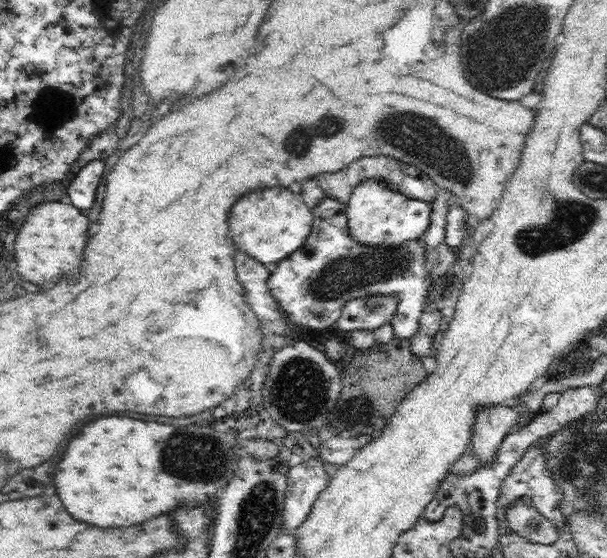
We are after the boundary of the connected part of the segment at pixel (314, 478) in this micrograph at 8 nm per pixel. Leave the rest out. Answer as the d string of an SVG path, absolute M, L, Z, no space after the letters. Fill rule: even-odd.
M319 457L289 467L283 512L283 530L292 532L308 516L318 496L329 486L331 477Z

